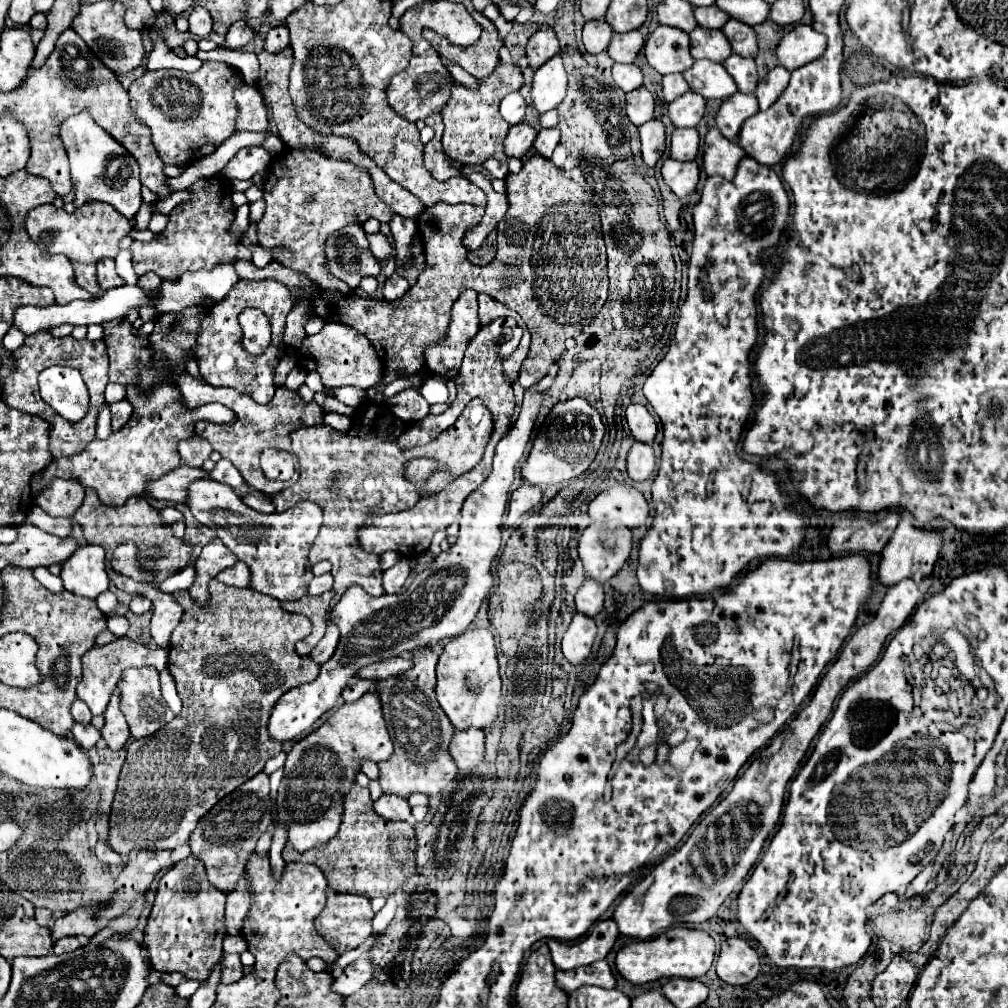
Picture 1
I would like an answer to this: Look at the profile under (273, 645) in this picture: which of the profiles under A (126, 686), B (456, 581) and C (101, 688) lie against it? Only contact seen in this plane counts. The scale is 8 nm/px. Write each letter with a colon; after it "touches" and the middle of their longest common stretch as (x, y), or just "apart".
A: touches (155, 732)
B: touches (279, 698)
C: touches (167, 658)

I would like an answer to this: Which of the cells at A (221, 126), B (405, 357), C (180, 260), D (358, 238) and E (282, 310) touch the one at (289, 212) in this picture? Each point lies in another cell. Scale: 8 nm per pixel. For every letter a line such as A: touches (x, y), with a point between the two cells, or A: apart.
A: apart
B: touches (311, 279)
C: apart
D: touches (327, 256)
E: apart

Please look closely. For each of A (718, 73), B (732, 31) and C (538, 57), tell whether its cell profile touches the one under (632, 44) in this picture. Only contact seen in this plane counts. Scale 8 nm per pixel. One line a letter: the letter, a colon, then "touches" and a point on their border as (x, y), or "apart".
A: apart
B: apart
C: apart

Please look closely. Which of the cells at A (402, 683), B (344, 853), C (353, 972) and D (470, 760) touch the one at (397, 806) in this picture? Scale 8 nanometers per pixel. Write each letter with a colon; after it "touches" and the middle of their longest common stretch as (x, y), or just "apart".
A: touches (395, 795)
B: touches (381, 816)
C: apart
D: apart

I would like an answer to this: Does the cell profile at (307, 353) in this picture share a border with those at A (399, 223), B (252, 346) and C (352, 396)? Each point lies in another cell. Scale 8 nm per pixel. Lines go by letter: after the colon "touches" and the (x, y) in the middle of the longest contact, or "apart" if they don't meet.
A: apart
B: apart
C: touches (347, 386)

